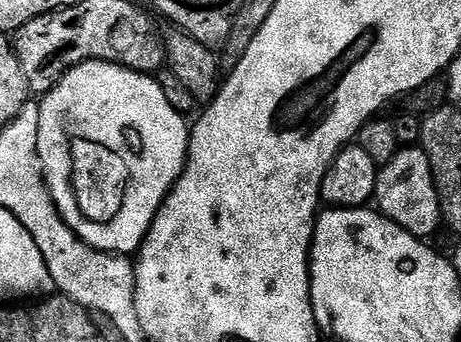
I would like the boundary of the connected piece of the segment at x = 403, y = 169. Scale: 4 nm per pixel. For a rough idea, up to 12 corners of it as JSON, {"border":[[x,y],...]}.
{"border":[[403,146],[380,167],[373,202],[408,233],[442,223],[430,162]]}

